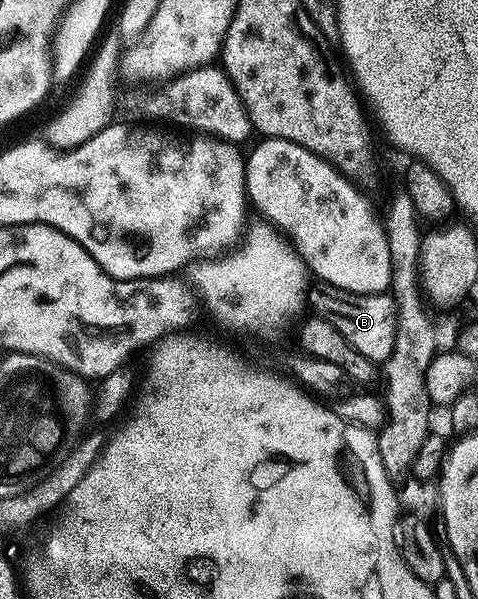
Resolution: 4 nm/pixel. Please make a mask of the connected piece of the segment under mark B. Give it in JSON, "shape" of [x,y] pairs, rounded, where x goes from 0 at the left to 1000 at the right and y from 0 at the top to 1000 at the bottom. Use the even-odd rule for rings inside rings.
{"shape":[[[659,476],[653,484],[653,518],[665,528],[686,528],[699,546],[770,601],[803,608],[820,594],[820,574],[831,558],[831,508],[816,487],[803,491],[738,491],[701,477]]]}

